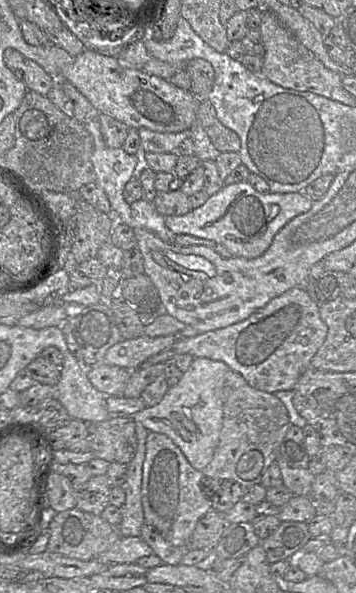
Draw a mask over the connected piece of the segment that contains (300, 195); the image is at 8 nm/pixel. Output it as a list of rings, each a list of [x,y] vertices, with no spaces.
[[[248,181],[224,185],[211,195],[200,207],[180,216],[166,216],[165,225],[174,235],[188,234],[198,238],[213,240],[225,246],[234,256],[253,259],[261,256],[271,245],[276,233],[291,219],[311,209],[313,201],[303,192],[259,193]]]

